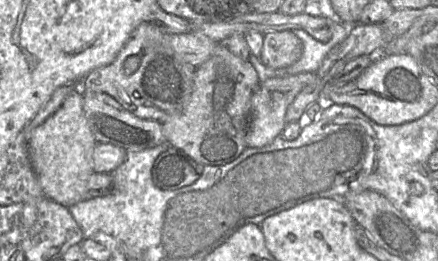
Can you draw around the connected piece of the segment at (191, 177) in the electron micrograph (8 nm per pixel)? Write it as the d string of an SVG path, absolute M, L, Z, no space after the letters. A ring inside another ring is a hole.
M171 146L160 154L152 167L154 184L162 190L177 190L196 182L204 165Z

